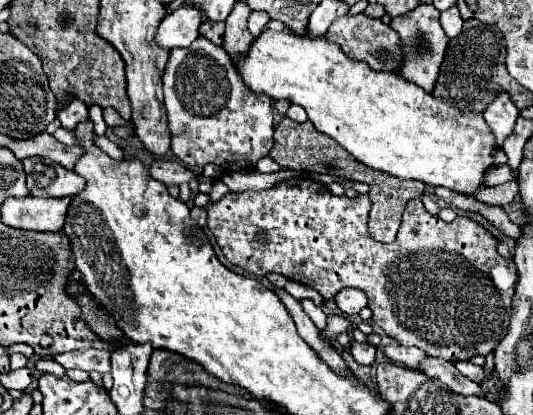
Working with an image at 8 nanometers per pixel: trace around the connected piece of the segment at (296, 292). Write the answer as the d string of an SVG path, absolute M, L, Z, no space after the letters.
M287 280L284 290L287 290L287 292L289 292L293 298L297 298L298 301L307 298L318 306L323 304L323 297L316 290L305 286L305 284L301 284L301 282L291 282L291 280Z

